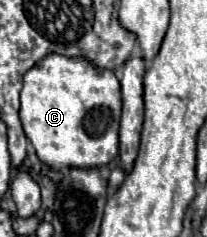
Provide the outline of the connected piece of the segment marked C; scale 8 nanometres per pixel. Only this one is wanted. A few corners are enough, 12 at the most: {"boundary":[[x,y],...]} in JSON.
{"boundary":[[49,54],[19,116],[53,172],[119,154],[119,80]]}

